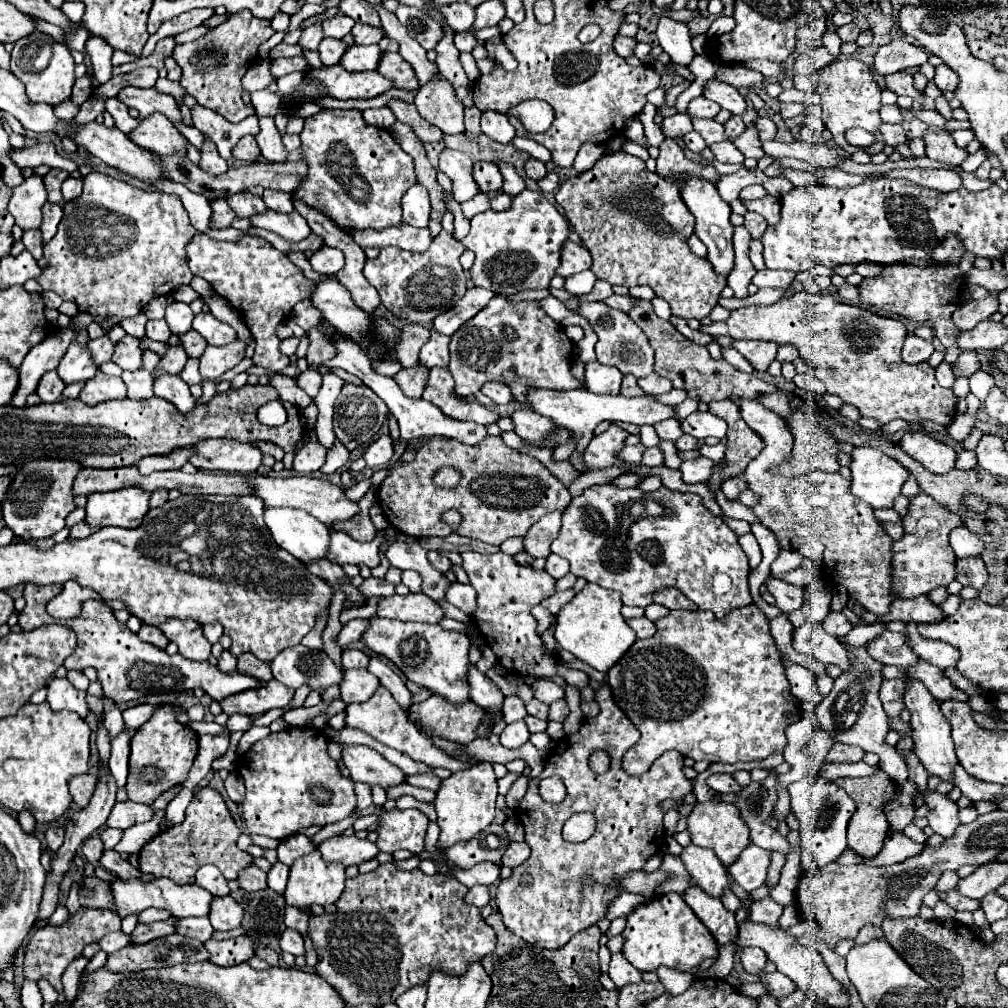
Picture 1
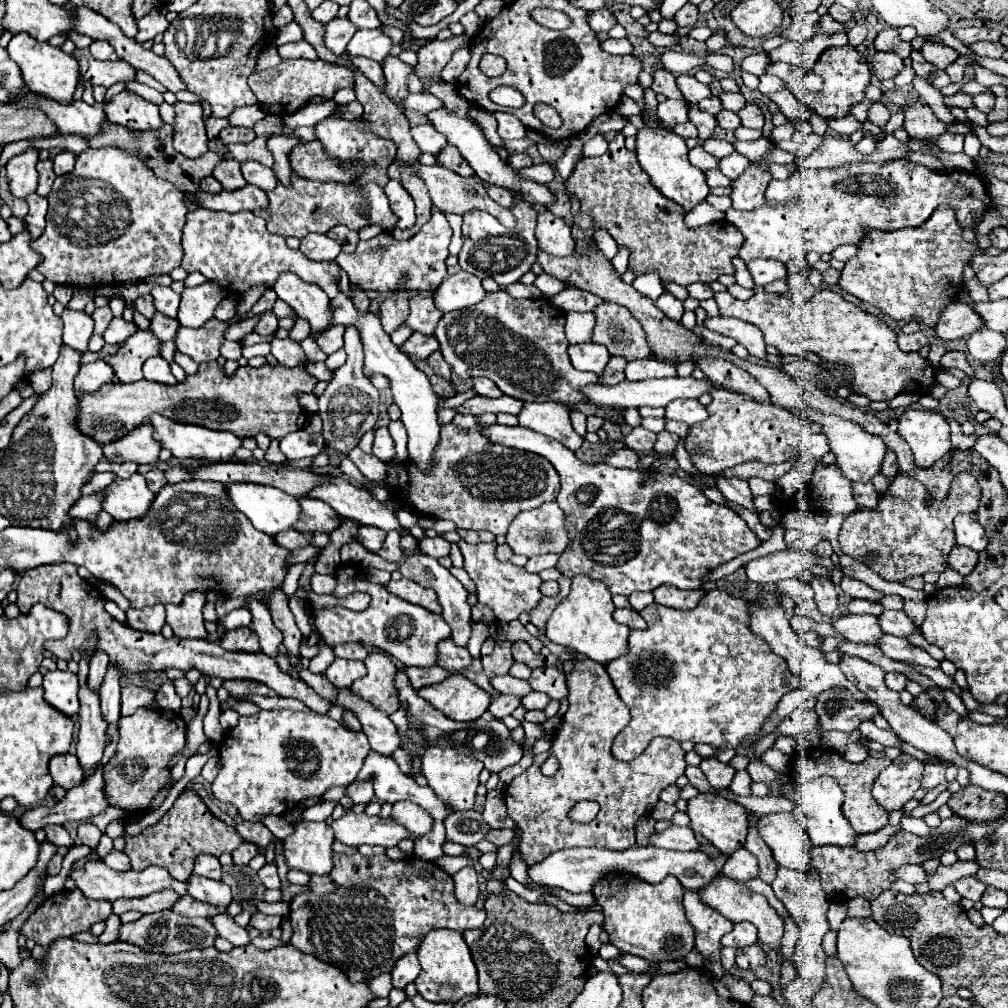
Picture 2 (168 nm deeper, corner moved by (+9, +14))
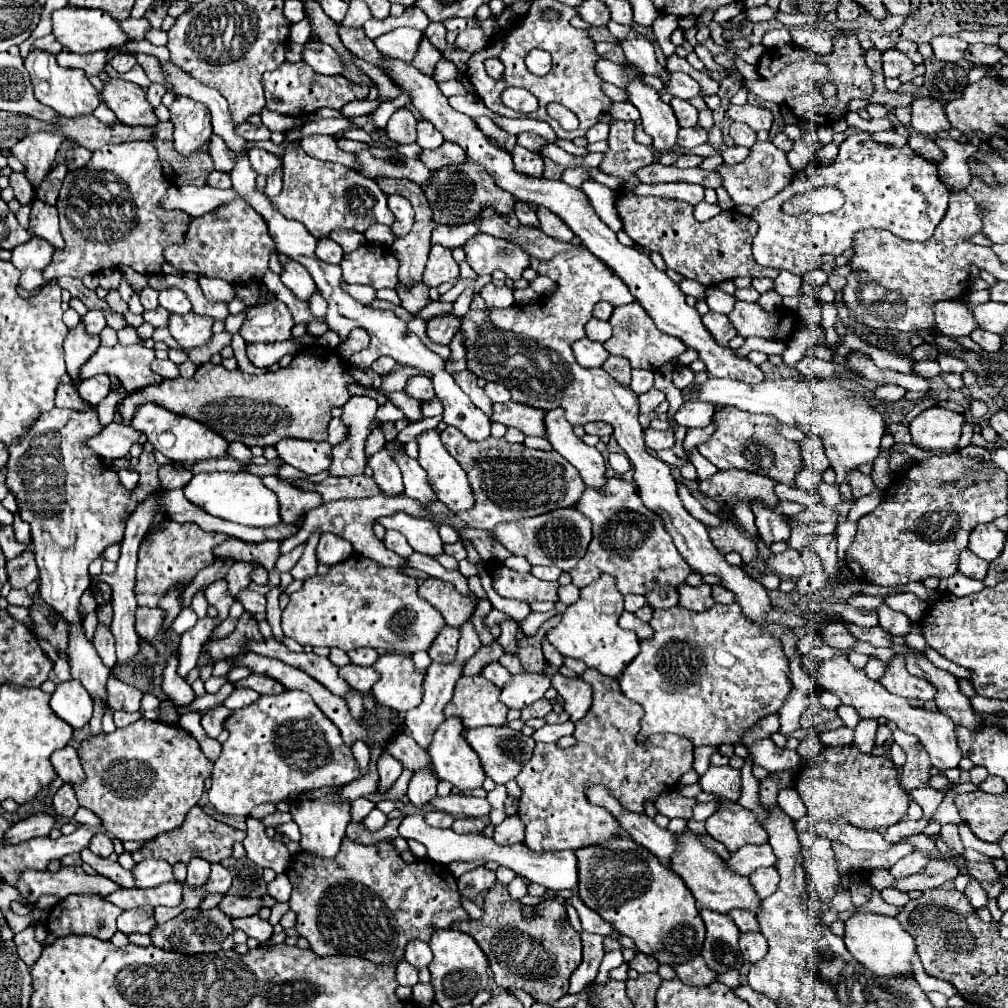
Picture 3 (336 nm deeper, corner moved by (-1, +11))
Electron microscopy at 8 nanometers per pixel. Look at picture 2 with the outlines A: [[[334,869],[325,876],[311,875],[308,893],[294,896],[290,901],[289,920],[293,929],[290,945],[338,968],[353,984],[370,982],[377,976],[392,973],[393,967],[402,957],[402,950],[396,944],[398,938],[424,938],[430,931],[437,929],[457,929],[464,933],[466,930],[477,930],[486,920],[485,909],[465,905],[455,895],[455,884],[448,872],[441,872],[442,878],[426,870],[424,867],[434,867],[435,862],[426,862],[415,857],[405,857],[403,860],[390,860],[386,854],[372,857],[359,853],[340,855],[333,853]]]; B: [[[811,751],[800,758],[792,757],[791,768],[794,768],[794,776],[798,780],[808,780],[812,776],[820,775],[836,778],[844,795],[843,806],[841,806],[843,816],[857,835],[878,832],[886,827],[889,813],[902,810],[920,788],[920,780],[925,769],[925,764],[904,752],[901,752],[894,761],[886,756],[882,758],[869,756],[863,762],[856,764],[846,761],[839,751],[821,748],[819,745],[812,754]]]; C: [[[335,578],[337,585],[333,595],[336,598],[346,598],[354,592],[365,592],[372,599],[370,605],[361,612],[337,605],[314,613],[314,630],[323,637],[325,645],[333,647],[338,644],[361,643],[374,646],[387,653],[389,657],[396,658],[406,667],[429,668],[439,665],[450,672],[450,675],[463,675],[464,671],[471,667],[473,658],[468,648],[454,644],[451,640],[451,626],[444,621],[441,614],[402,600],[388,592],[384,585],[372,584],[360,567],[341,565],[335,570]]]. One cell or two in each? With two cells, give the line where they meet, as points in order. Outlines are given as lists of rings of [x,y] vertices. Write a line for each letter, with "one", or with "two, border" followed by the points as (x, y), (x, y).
A: one
B: two, border (891, 761), (873, 781), (870, 793), (888, 813)
C: two, border (450, 639), (444, 638), (436, 645), (437, 664)

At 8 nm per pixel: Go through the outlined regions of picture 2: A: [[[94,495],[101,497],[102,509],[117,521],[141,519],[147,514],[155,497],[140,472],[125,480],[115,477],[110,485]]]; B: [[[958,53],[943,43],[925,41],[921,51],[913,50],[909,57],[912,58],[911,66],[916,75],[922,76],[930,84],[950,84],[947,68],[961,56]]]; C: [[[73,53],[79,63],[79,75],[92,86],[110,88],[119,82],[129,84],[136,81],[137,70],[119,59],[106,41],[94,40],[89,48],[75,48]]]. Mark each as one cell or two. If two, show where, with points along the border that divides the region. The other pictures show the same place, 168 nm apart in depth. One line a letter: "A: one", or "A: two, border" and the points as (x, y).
A: one
B: two, border (921, 51), (928, 61), (946, 71)
C: two, border (89, 48), (89, 53), (96, 59), (119, 59)

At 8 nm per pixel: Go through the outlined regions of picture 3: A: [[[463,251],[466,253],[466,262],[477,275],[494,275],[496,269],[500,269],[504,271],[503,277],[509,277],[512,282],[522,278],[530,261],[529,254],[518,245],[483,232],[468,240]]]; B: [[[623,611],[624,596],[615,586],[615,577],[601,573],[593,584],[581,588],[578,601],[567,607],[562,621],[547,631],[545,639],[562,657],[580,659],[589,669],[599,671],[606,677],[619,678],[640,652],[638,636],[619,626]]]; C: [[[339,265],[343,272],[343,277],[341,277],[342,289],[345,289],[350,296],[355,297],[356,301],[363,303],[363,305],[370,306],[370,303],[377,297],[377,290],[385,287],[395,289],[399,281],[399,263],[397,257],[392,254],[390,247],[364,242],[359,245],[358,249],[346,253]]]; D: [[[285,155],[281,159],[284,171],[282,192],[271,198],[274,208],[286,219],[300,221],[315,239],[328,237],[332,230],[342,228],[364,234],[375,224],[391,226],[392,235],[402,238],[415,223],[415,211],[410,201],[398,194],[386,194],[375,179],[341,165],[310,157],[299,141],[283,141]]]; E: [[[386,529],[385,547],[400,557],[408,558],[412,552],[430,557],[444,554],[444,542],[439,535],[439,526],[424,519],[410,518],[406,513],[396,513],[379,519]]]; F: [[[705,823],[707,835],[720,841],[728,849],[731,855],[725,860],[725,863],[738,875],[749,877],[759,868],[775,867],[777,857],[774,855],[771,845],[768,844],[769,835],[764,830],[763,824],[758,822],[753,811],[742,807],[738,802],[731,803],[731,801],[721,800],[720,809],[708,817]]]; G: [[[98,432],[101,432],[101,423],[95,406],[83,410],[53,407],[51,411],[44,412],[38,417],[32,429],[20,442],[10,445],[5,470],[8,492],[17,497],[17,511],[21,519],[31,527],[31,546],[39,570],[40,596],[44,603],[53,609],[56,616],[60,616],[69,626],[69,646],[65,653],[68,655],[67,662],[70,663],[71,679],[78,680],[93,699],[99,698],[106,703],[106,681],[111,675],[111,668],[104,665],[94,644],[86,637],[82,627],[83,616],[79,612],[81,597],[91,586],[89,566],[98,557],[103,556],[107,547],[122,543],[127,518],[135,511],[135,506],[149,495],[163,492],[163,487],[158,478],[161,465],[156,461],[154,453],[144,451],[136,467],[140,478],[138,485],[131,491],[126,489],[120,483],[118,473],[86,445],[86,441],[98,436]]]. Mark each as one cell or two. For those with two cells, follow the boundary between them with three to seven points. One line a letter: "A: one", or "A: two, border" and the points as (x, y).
A: one
B: one
C: two, border (341, 280), (348, 283), (368, 284), (376, 290)
D: two, border (389, 194), (386, 204), (394, 218), (391, 226)
E: two, border (386, 529), (394, 528), (397, 530), (407, 540), (413, 551)
F: two, border (767, 844), (744, 844), (731, 854)
G: one

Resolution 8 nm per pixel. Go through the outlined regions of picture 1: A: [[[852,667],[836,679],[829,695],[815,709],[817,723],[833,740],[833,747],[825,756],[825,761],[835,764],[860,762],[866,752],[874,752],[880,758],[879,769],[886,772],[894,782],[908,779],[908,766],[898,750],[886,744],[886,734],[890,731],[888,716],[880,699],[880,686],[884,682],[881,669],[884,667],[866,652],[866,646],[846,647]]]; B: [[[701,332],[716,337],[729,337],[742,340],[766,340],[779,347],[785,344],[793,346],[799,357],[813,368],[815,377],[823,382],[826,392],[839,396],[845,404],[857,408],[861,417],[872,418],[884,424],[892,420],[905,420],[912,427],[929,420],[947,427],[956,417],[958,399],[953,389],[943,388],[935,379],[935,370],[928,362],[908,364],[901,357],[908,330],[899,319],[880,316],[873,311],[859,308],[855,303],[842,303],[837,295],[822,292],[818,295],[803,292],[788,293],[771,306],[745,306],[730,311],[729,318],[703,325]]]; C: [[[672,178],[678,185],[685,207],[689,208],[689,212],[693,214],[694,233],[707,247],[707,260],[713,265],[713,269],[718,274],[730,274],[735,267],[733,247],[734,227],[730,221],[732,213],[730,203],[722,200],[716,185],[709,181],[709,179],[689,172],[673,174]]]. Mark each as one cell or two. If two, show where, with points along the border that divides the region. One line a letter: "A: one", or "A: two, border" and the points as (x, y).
A: two, border (833, 743), (836, 741), (856, 745), (866, 751)
B: one
C: one

